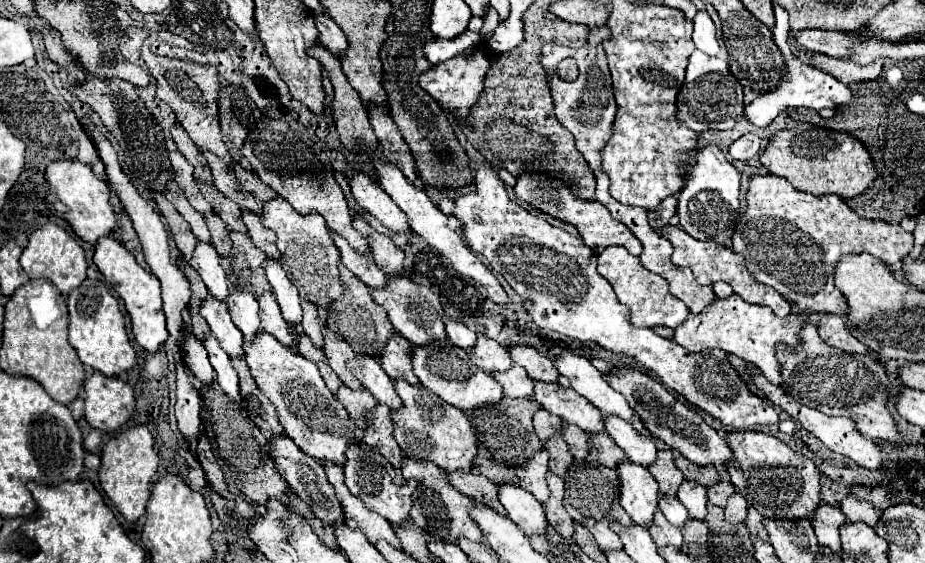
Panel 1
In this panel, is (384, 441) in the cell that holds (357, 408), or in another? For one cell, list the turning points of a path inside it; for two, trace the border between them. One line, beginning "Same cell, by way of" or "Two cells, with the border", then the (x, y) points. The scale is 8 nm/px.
Two cells, with the border (362, 433), (364, 427), (367, 427), (368, 424), (366, 419), (368, 411), (373, 410), (378, 403)

